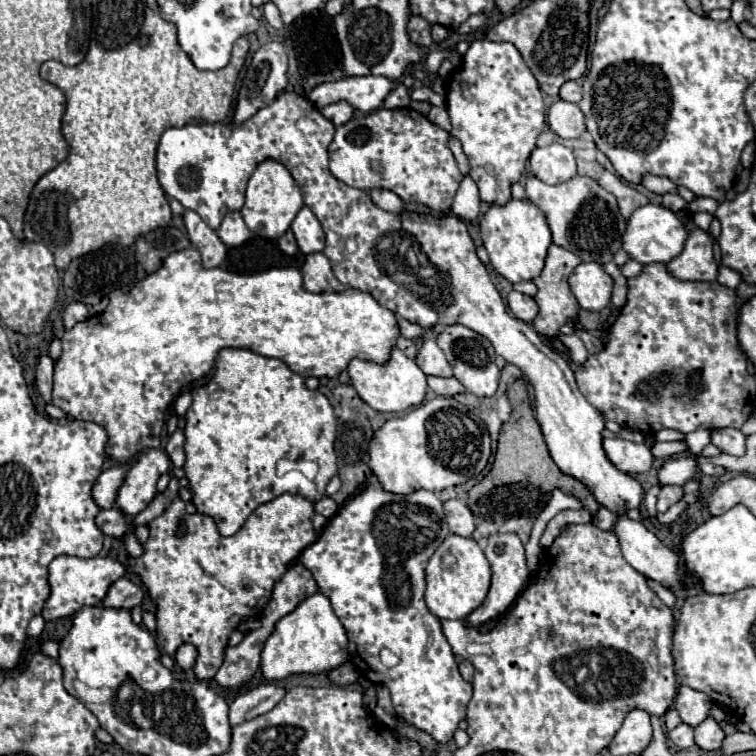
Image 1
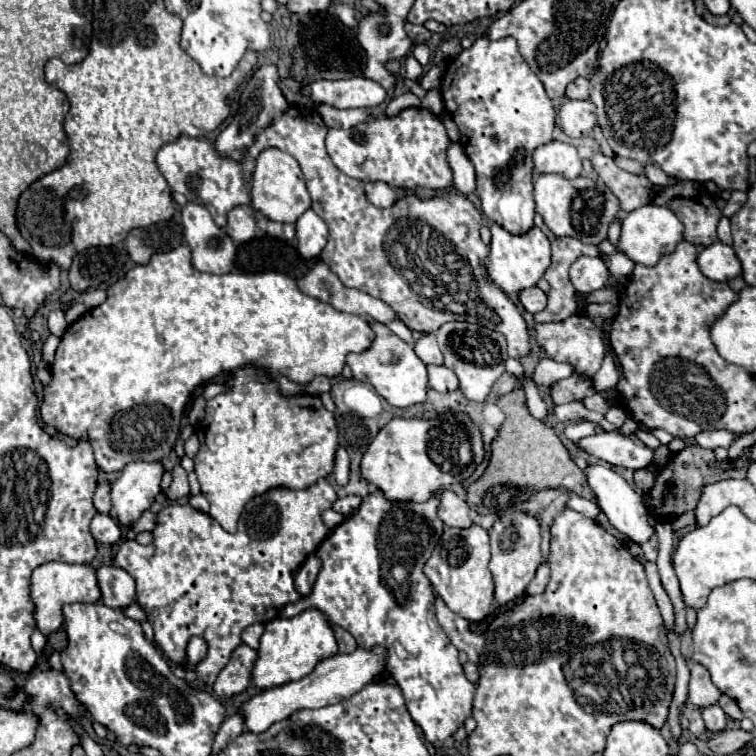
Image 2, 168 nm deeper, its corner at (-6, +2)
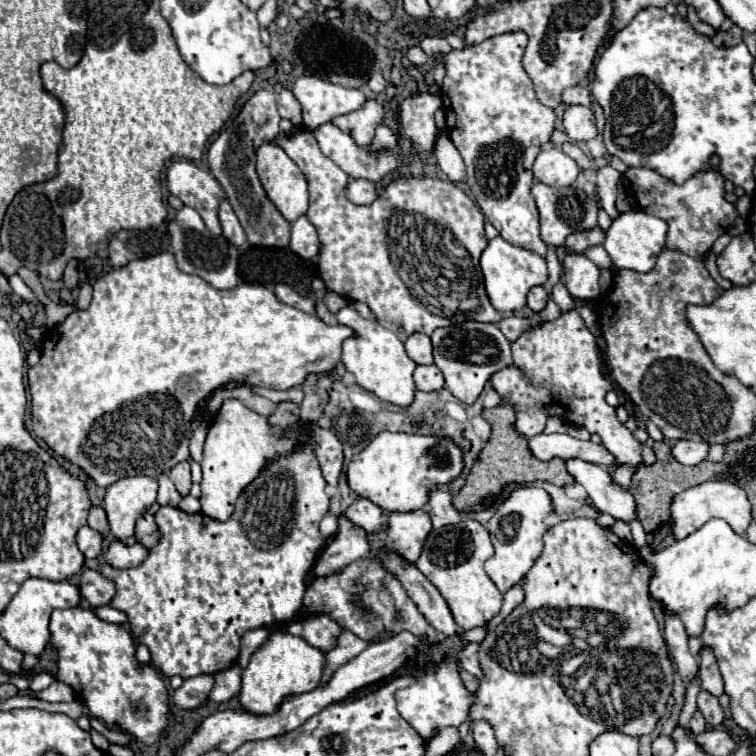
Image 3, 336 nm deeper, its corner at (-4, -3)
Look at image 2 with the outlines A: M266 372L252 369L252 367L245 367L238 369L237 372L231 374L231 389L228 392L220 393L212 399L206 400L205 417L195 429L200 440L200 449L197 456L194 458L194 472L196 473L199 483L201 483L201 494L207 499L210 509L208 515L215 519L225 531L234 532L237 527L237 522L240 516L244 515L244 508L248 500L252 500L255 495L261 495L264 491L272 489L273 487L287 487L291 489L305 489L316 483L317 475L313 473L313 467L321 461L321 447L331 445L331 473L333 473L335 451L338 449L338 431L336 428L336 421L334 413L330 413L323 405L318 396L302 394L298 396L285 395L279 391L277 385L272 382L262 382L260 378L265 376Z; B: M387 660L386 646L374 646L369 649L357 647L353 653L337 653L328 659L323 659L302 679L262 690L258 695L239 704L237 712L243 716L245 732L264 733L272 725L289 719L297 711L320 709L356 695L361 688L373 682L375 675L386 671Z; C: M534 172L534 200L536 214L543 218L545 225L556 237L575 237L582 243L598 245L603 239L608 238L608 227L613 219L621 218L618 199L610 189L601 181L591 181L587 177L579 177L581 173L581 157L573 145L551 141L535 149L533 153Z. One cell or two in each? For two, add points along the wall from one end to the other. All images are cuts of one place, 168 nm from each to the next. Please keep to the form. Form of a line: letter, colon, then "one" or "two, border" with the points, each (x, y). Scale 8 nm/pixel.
A: one
B: one
C: two, border (537, 174), (555, 173), (567, 179), (575, 176), (578, 177)

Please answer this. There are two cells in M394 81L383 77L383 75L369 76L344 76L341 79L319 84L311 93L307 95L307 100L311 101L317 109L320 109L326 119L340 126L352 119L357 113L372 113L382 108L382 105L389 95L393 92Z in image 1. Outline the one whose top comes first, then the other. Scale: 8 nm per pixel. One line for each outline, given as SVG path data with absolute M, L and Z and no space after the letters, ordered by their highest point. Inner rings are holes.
M383 75L344 76L331 83L317 85L306 98L320 110L342 100L348 101L357 113L366 114L382 108L394 86L394 81Z
M342 100L330 103L320 111L326 119L329 119L336 126L345 124L345 122L352 119L352 116L356 115L356 111L349 102Z

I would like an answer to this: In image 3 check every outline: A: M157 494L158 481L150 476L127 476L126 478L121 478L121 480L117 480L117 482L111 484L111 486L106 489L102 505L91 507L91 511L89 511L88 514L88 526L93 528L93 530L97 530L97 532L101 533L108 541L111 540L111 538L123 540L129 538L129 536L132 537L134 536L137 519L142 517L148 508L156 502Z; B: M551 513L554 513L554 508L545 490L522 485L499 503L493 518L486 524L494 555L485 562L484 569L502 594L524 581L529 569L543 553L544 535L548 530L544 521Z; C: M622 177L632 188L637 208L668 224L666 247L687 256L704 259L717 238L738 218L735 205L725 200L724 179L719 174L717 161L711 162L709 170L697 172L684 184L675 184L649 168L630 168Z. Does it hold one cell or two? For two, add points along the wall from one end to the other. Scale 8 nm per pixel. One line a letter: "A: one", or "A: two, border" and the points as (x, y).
A: two, border (102, 505), (107, 521), (111, 537)
B: one
C: one

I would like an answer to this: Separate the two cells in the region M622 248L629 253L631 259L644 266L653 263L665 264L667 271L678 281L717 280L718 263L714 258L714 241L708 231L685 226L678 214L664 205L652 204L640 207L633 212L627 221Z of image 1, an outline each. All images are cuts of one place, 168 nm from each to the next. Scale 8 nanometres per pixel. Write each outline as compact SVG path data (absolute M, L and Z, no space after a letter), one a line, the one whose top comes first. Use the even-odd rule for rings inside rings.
M649 202L648 205L636 209L627 221L622 248L629 253L631 259L644 266L653 263L667 264L685 248L688 232L689 227L685 226L678 214L662 204Z
M691 227L680 255L665 264L667 271L678 281L717 280L718 263L714 258L714 241L708 231Z

